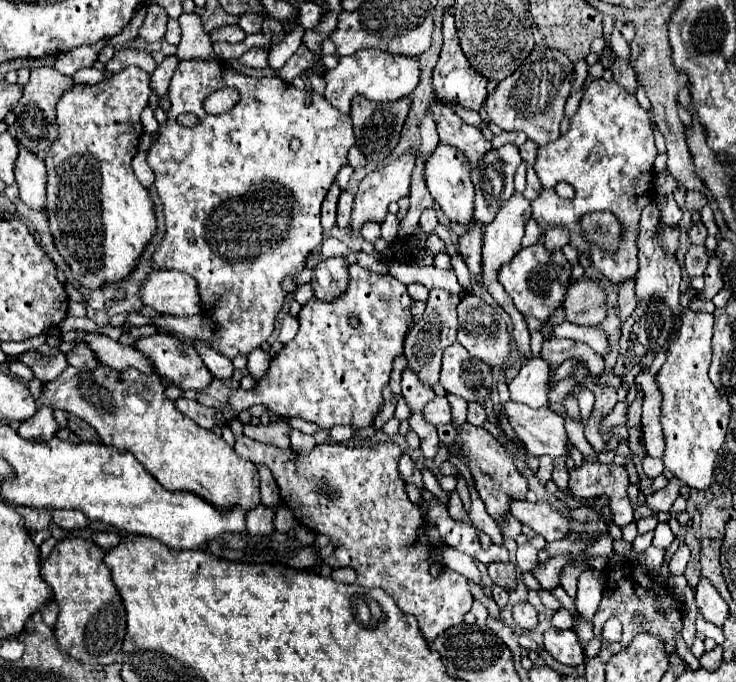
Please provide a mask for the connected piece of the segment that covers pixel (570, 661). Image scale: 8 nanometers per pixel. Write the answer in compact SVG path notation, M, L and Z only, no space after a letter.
M549 628L543 634L543 648L565 666L583 666L585 656L583 648L573 630L557 630Z

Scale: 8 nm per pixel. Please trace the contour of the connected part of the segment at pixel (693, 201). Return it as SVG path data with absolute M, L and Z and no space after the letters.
M695 190L687 192L687 198L685 198L687 210L695 212L695 210L701 210L705 204L707 204L707 196L703 192L695 192Z

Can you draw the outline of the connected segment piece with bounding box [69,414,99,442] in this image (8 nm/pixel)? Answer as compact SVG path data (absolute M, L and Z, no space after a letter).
M69 414L69 428L79 436L81 442L99 442L97 432L89 424L85 424L83 420L79 420L77 416Z

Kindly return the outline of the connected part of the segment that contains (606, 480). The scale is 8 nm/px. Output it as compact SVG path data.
M589 464L569 472L569 490L575 500L585 502L599 494L609 496L611 516L617 526L627 526L633 522L633 508L627 498L629 476L623 466L617 464Z

